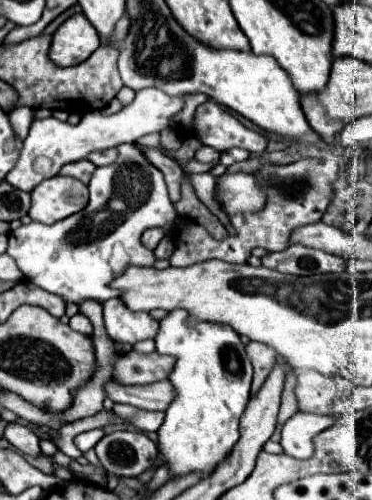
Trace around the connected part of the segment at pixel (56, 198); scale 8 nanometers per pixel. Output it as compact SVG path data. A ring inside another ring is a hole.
M54 176L40 182L32 192L28 216L42 224L54 224L80 212L88 204L88 188L74 178Z

